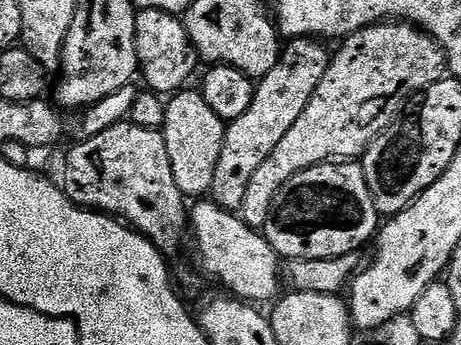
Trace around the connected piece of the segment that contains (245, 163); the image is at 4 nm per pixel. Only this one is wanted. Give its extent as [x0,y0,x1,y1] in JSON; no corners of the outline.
[211,38,330,210]

